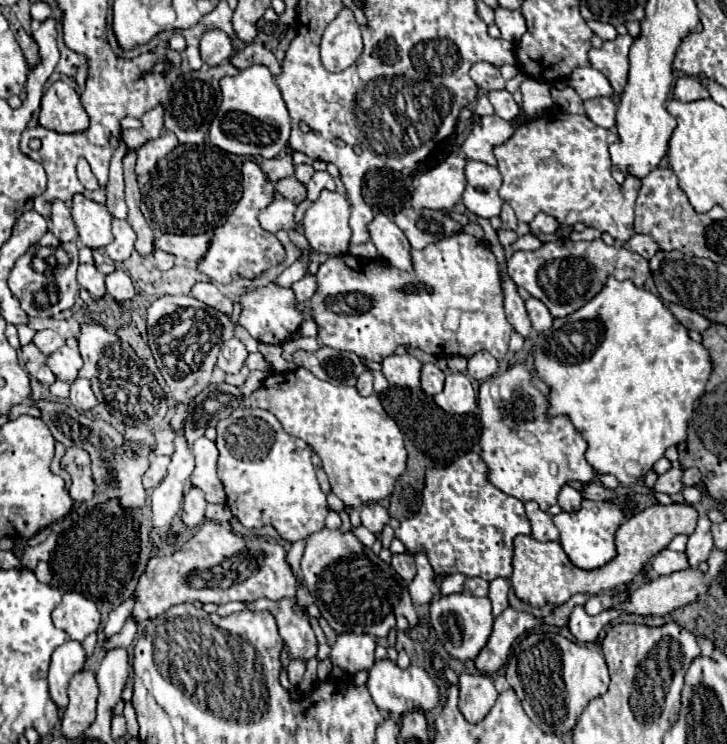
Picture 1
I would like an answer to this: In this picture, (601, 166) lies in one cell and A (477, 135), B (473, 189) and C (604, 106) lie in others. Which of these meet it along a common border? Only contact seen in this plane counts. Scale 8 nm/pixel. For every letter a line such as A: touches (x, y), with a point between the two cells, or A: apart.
A: touches (500, 144)
B: touches (501, 184)
C: touches (598, 125)

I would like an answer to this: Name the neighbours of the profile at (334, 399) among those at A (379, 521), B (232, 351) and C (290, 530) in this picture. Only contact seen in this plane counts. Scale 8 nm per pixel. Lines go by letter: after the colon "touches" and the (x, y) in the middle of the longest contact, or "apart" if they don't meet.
A: touches (369, 502)
B: apart
C: touches (282, 425)

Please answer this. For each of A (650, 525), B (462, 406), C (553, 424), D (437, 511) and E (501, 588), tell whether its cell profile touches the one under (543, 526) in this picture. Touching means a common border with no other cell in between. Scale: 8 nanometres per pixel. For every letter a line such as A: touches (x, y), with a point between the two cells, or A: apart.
A: touches (542, 541)
B: apart
C: touches (537, 504)
D: touches (527, 518)
E: apart

